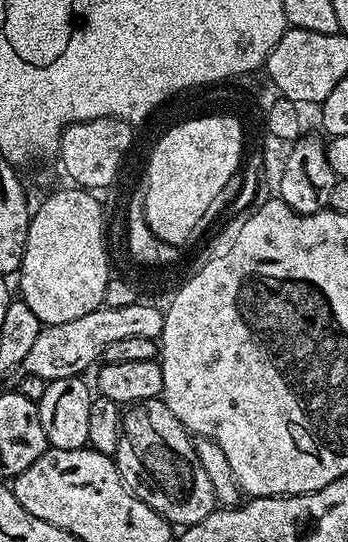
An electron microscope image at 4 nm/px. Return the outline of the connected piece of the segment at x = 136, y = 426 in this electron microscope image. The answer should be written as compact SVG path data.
M160 398L131 404L122 414L122 437L116 457L127 488L174 526L195 524L214 511L214 487L196 458L191 433Z

